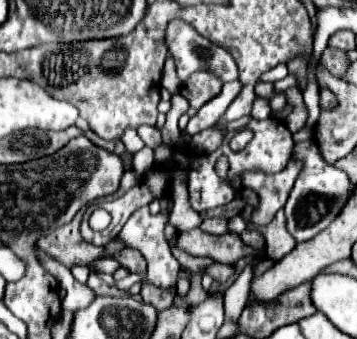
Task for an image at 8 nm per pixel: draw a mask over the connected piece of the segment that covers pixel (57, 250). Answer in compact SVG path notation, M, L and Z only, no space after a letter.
M82 210L66 226L60 226L50 234L38 238L38 248L52 254L54 258L58 258L58 262L66 264L68 268L72 268L74 264L90 264L90 260L100 258L104 254L104 248L84 242L84 238L80 236L80 222Z

